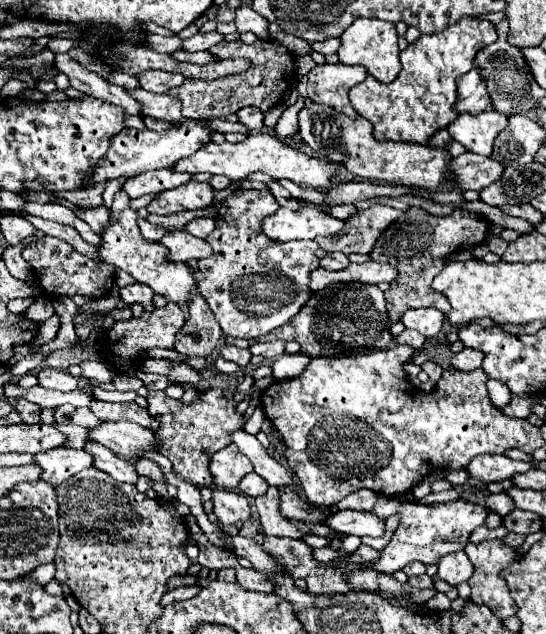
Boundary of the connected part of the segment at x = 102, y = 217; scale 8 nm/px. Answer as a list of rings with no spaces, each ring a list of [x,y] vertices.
[[[60,198],[60,200],[56,200],[56,202],[72,208],[72,210],[78,214],[78,218],[82,218],[96,234],[102,234],[102,232],[110,226],[110,210],[108,210],[106,206],[98,206],[98,208],[90,208],[90,210],[76,210],[76,206],[70,204],[68,200],[62,200],[62,198]]]

